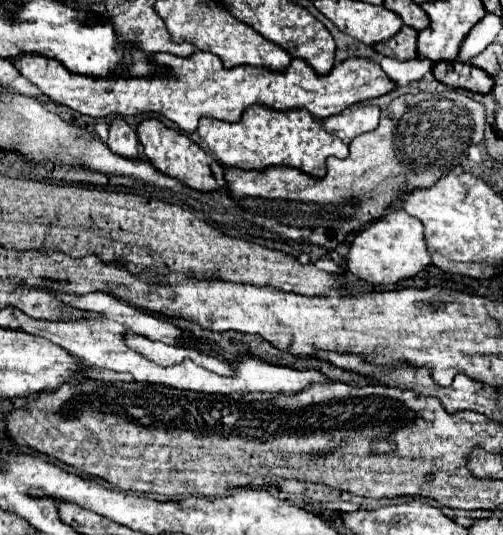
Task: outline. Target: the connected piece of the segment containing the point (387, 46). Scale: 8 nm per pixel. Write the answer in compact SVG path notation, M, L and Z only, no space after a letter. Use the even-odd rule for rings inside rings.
M403 26L393 38L375 44L375 50L383 56L395 58L395 60L411 60L417 58L417 30Z

